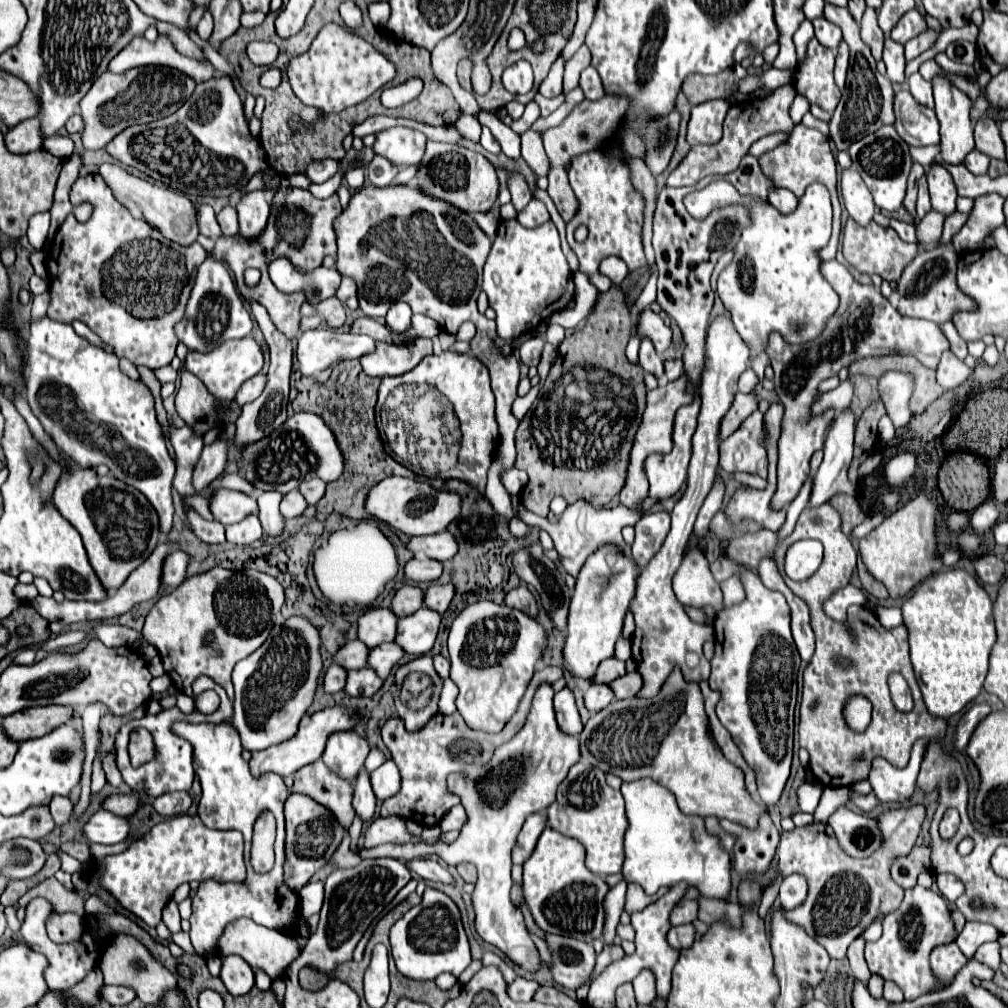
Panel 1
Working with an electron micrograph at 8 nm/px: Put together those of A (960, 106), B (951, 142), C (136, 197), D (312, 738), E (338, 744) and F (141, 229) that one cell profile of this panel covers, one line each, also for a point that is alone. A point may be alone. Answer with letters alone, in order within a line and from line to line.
A B
C
D
E
F

